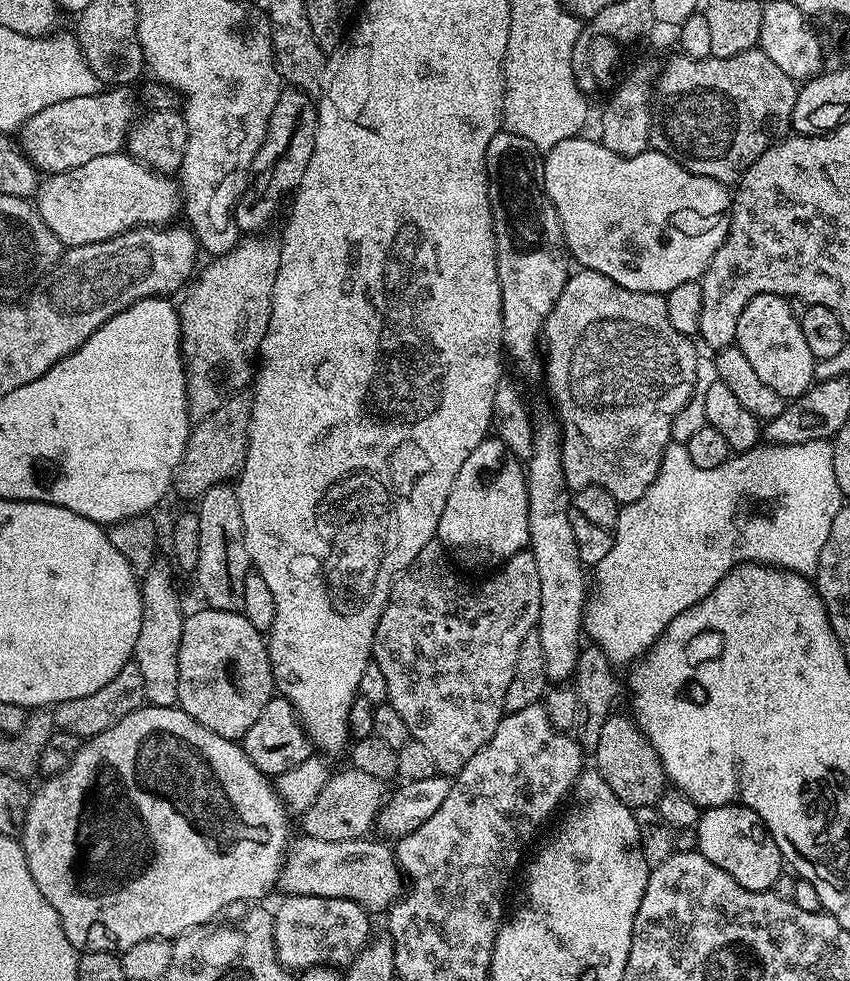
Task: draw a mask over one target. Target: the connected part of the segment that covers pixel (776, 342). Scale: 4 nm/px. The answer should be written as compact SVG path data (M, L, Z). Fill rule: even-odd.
M758 294L758 298L750 301L738 318L735 347L746 354L750 366L754 366L754 374L758 374L770 390L785 398L795 398L812 387L817 361L810 354L810 346L806 346L797 313L792 313L788 304L791 303L783 296Z

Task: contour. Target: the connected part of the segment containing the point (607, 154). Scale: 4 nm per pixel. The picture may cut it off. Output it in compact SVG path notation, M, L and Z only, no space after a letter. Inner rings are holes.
M583 135L566 138L562 142L558 142L558 146L550 149L542 160L544 189L558 214L558 222L562 226L562 234L564 235L564 244L568 247L571 259L575 263L577 260L580 263L577 265L581 269L589 268L598 274L606 274L606 278L618 282L618 286L626 286L626 290L634 290L635 292L667 294L670 290L674 290L674 286L682 286L682 282L699 281L703 277L704 271L710 266L718 246L722 246L722 242L728 236L728 217L732 206L732 196L729 189L725 185L719 184L714 178L706 178L686 170L678 162L674 162L669 156L661 152L640 150L635 156L622 158L618 154L614 154L614 150L610 150L605 144L600 143L599 139L584 139Z

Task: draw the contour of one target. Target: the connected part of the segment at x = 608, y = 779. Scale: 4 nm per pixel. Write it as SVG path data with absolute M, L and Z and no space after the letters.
M613 714L602 726L602 735L594 753L594 767L602 774L606 786L618 794L620 801L630 809L650 808L664 793L666 777L664 767L648 739L640 733L635 720L627 715Z

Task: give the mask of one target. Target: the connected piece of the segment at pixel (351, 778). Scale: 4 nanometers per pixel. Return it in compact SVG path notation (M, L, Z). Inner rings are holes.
M351 766L333 771L328 785L314 798L310 810L302 813L304 820L303 835L310 838L322 838L322 842L346 842L362 840L379 821L380 810L386 803L385 781L370 778L370 774L362 774L362 770Z

